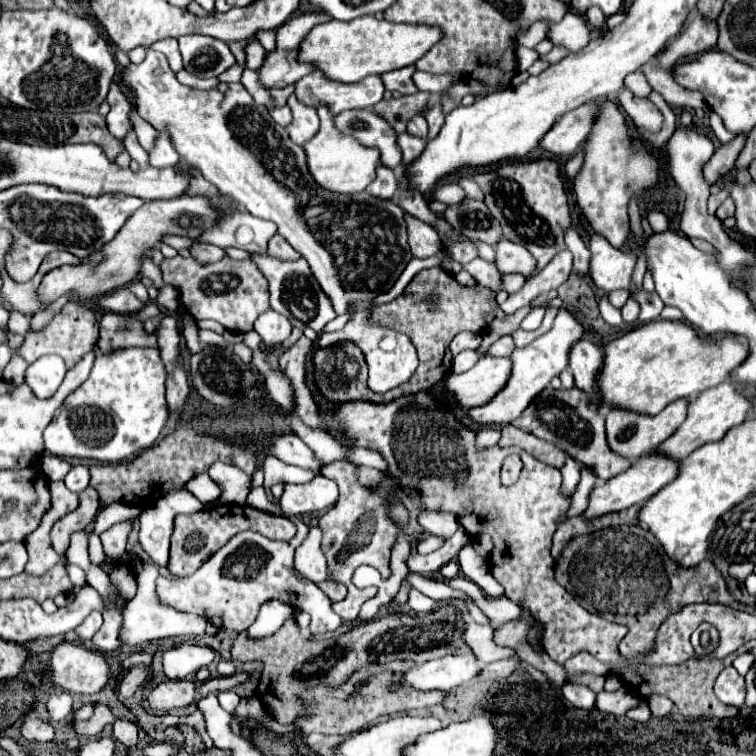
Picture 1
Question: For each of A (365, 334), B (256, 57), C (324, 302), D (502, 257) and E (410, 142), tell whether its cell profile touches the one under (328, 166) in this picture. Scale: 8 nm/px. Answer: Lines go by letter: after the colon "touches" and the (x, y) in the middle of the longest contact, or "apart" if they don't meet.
A: touches (322, 185)
B: apart
C: apart
D: apart
E: apart

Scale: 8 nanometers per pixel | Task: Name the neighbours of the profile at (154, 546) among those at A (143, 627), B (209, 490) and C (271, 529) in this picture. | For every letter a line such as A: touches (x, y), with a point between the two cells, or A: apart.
A: touches (155, 563)
B: touches (193, 495)
C: touches (172, 531)

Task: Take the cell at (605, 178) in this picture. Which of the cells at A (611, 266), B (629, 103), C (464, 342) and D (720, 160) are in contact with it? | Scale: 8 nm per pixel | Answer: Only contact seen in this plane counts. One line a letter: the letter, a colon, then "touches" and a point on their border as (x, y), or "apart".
A: touches (607, 240)
B: touches (620, 108)
C: apart
D: apart

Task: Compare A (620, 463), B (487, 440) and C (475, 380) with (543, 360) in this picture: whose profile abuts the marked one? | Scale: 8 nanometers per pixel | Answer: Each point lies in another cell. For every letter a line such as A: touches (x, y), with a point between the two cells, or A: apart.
A: touches (530, 403)
B: touches (492, 424)
C: touches (497, 392)

